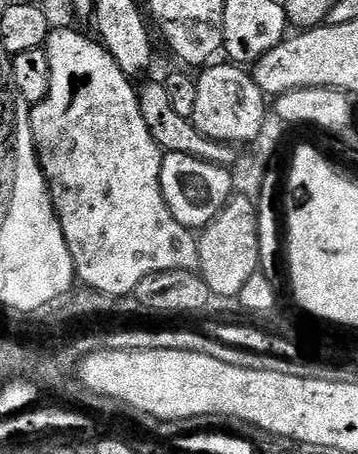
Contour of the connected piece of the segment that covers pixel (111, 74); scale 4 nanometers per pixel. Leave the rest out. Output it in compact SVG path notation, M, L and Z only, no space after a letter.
M52 29L47 38L45 49L49 56L50 66L49 92L45 96L45 100L34 103L31 108L35 153L39 155L43 175L47 177L47 181L51 185L51 202L55 206L55 214L59 217L67 247L73 256L78 281L86 289L105 292L114 298L126 298L134 295L141 280L145 280L149 276L170 270L195 270L199 265L199 239L186 226L177 224L173 212L169 212L169 208L165 204L165 196L161 192L161 184L159 183L164 151L160 150L159 145L153 140L153 136L149 132L149 124L145 124L145 116L141 114L136 83L128 78L125 72L121 72L117 60L113 60L111 53L103 47L102 41L96 40L94 37L91 39L89 35L82 34L81 31L75 29Z

